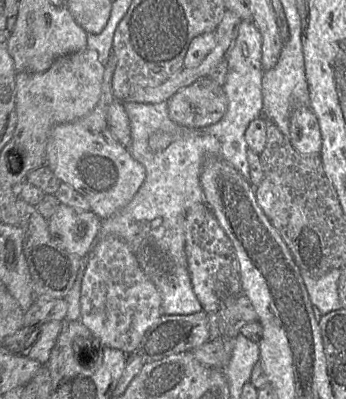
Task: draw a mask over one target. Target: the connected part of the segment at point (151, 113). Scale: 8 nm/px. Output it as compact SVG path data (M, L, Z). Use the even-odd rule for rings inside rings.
M242 20L235 45L228 56L226 81L221 86L227 97L227 110L215 124L201 128L180 126L169 118L166 101L150 104L129 102L129 105L122 102L131 127L132 140L128 150L133 158L144 166L146 177L132 200L124 208L101 220L96 242L105 236L113 235L128 245L140 268L155 285L161 296L162 315L188 315L202 311L202 306L193 291L188 271L185 253L185 215L187 209L193 204L205 202L200 184L200 173L206 157L221 158L249 180L248 145L244 135L249 123L262 116L262 77L264 72L261 49L262 36L256 24L253 20Z

